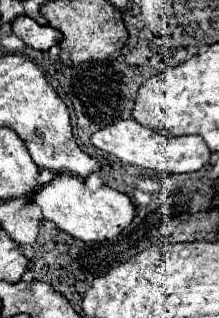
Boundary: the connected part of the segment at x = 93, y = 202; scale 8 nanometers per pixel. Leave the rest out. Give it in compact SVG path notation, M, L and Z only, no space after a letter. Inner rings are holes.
M59 173L43 191L33 195L33 201L43 209L45 221L55 223L61 231L87 243L105 241L119 235L135 217L135 205L131 203L129 195L111 187L89 191L83 179L67 173Z

